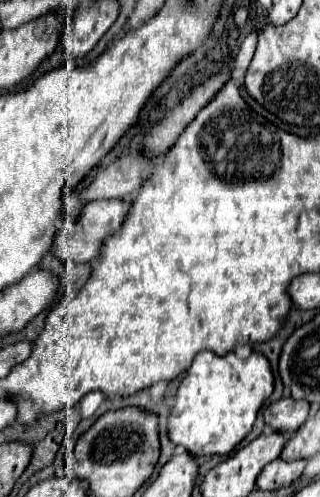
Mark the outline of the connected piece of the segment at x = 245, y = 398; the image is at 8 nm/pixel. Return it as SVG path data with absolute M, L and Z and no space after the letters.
M201 351L195 355L193 365L189 367L185 379L177 389L177 399L167 421L167 437L173 445L181 445L189 455L197 459L205 455L227 455L251 431L259 409L263 407L263 403L269 399L271 393L273 393L271 365L263 355L251 353L247 359L237 359L233 353L219 357L211 355L211 351Z

